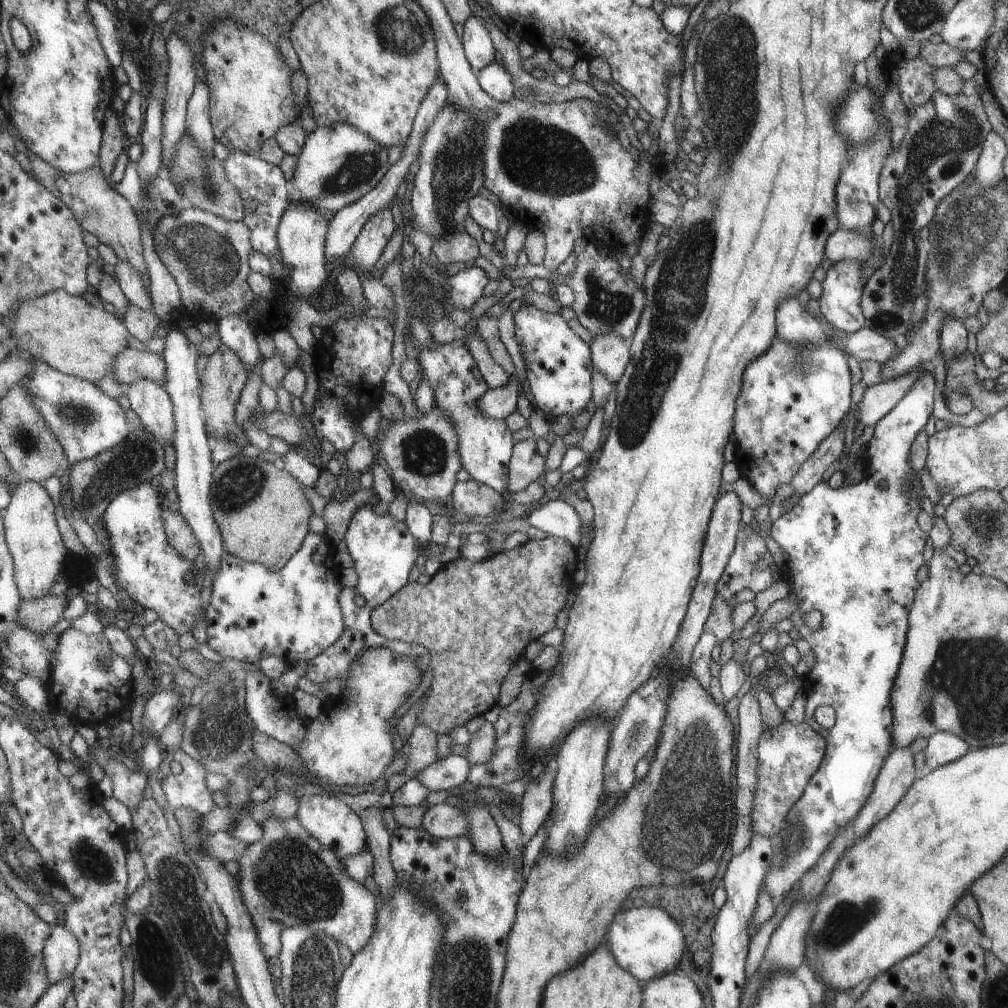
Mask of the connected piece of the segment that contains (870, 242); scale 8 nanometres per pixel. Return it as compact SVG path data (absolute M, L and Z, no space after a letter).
M835 229L824 246L825 258L832 263L843 259L867 260L872 254L877 238L860 235L845 229Z

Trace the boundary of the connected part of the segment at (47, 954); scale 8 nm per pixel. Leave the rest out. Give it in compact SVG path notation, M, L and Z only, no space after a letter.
M55 925L44 946L44 963L51 984L73 976L81 953L80 938L64 925Z

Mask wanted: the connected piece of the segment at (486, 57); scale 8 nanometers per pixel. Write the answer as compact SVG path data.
M471 13L462 24L461 40L464 45L464 53L472 68L481 70L493 61L495 51L492 40L489 40L487 30L481 20Z

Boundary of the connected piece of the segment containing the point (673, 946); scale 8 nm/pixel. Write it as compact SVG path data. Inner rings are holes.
M631 907L617 912L603 941L615 955L618 965L641 982L675 973L686 952L681 928L659 907Z

